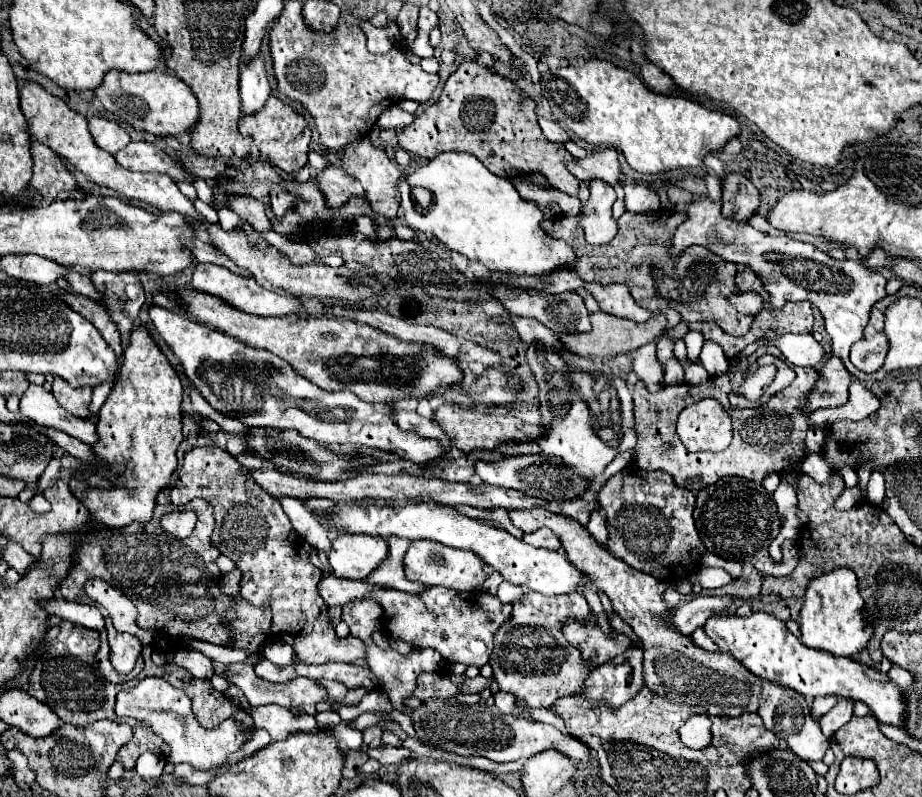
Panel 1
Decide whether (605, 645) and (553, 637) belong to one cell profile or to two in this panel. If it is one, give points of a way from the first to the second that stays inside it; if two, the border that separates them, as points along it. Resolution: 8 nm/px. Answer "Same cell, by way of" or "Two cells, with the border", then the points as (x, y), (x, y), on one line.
Two cells, with the border (582, 652), (567, 642), (561, 630), (562, 621), (566, 617), (584, 620), (592, 612)

